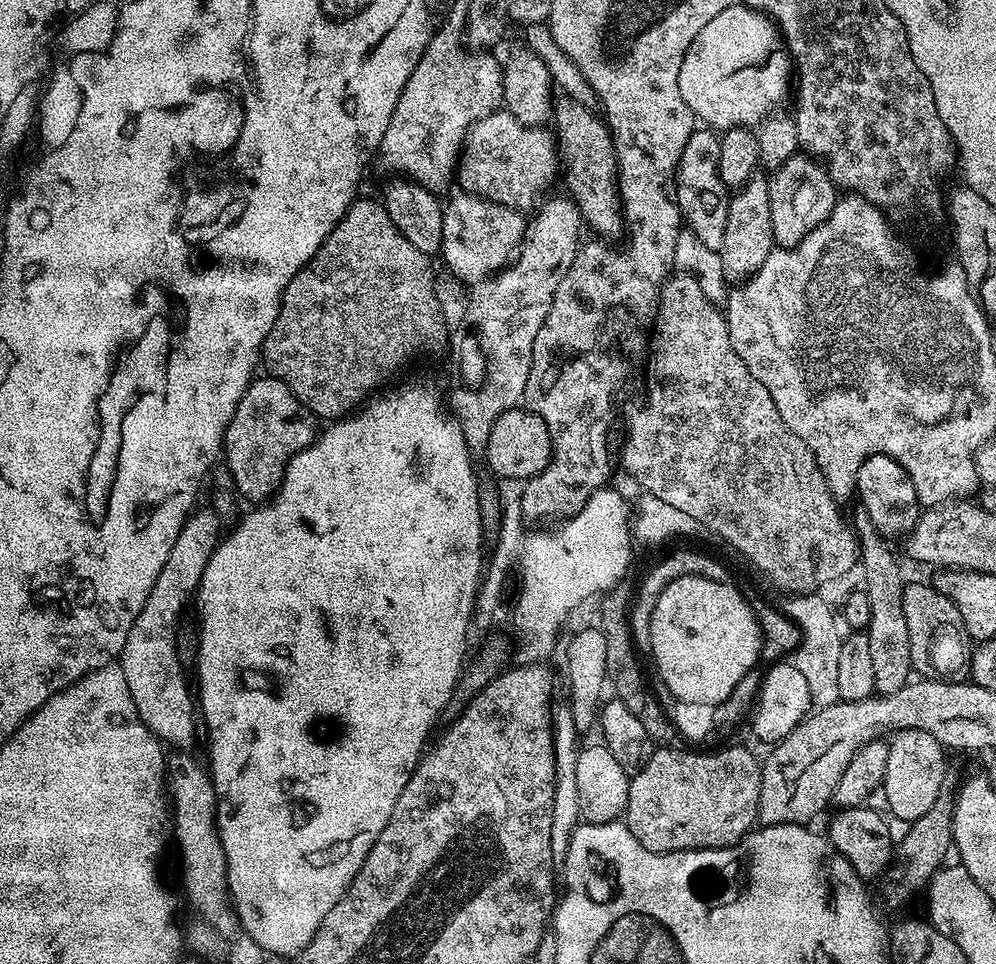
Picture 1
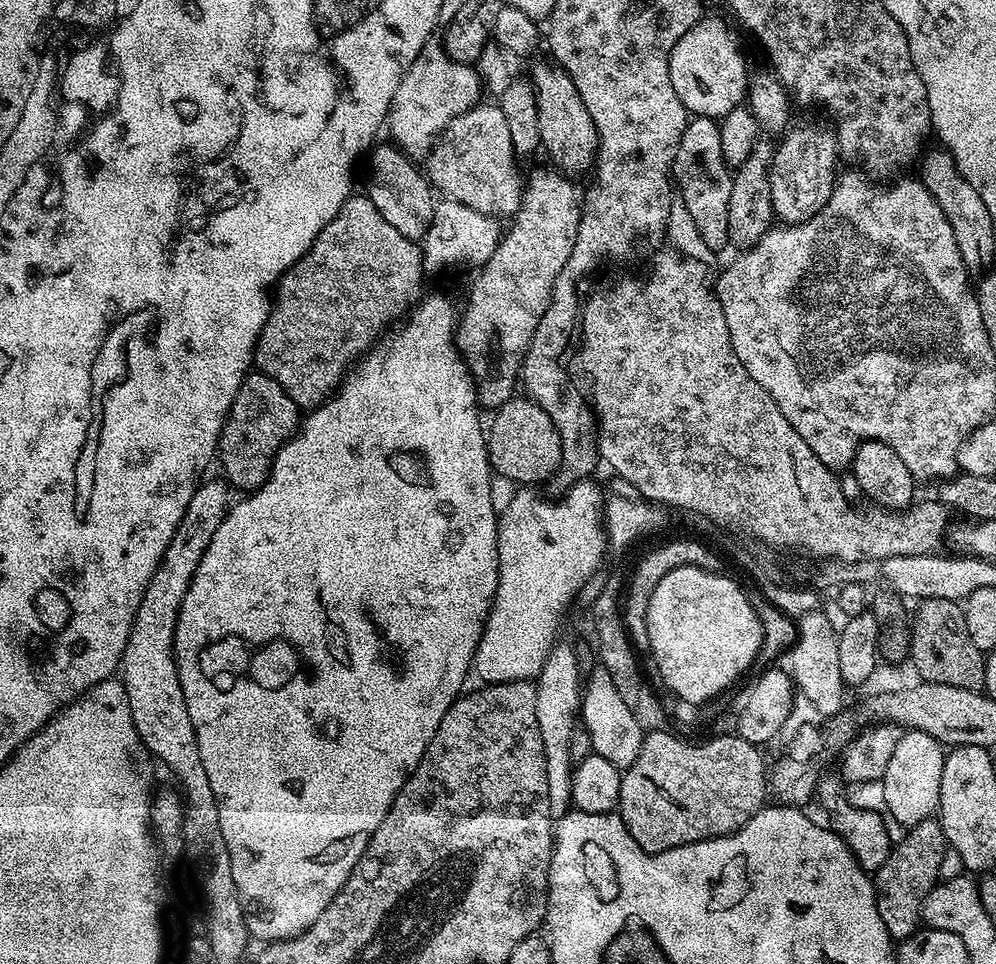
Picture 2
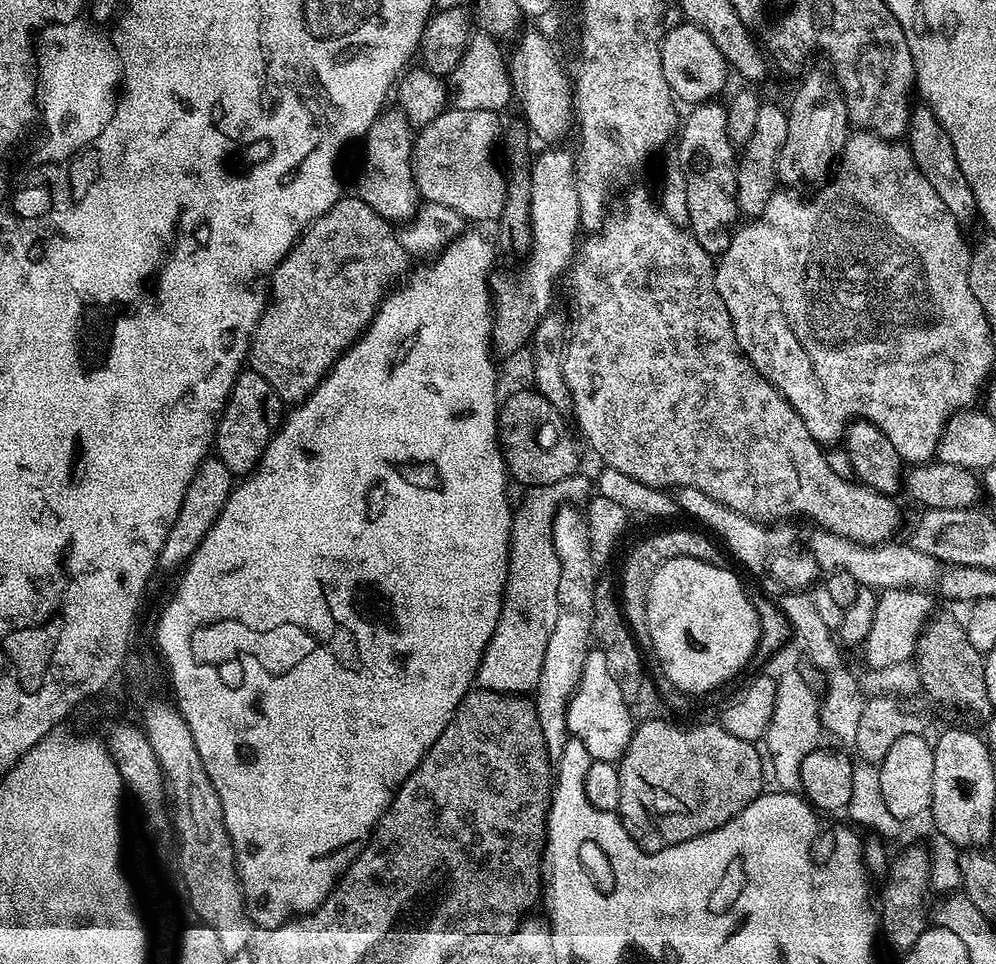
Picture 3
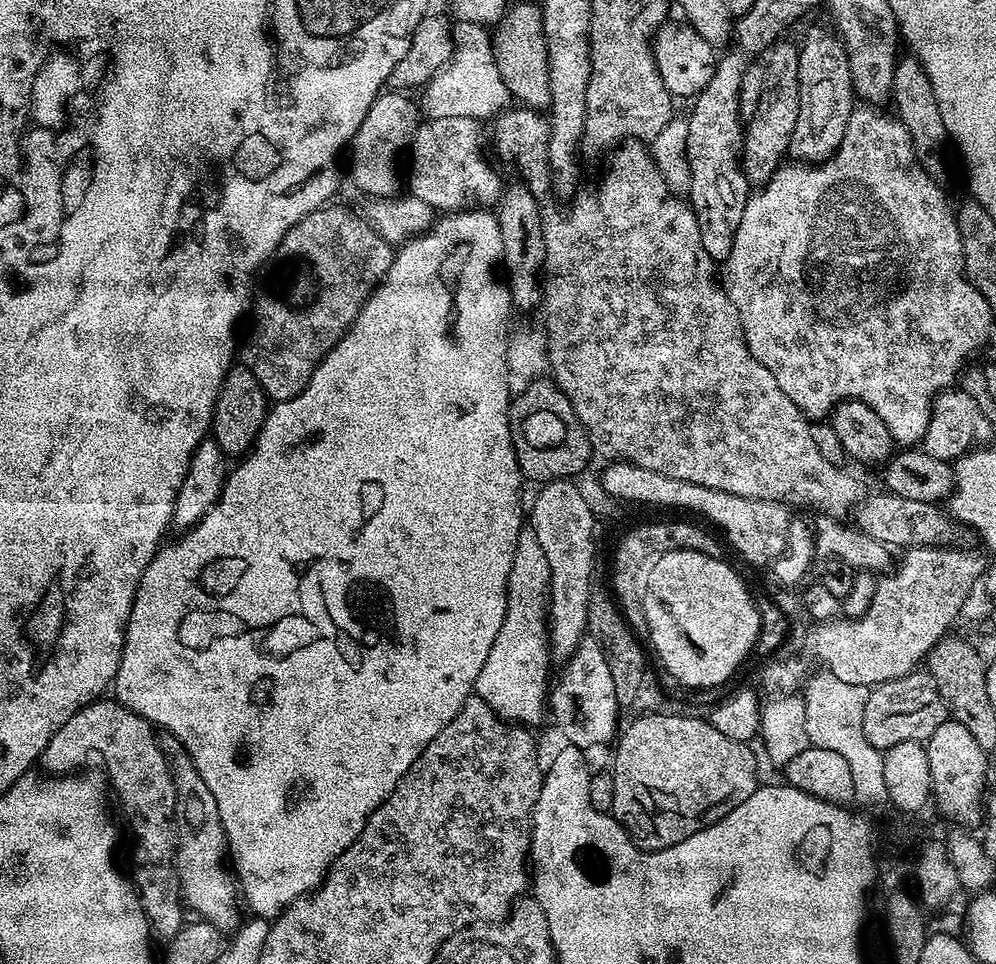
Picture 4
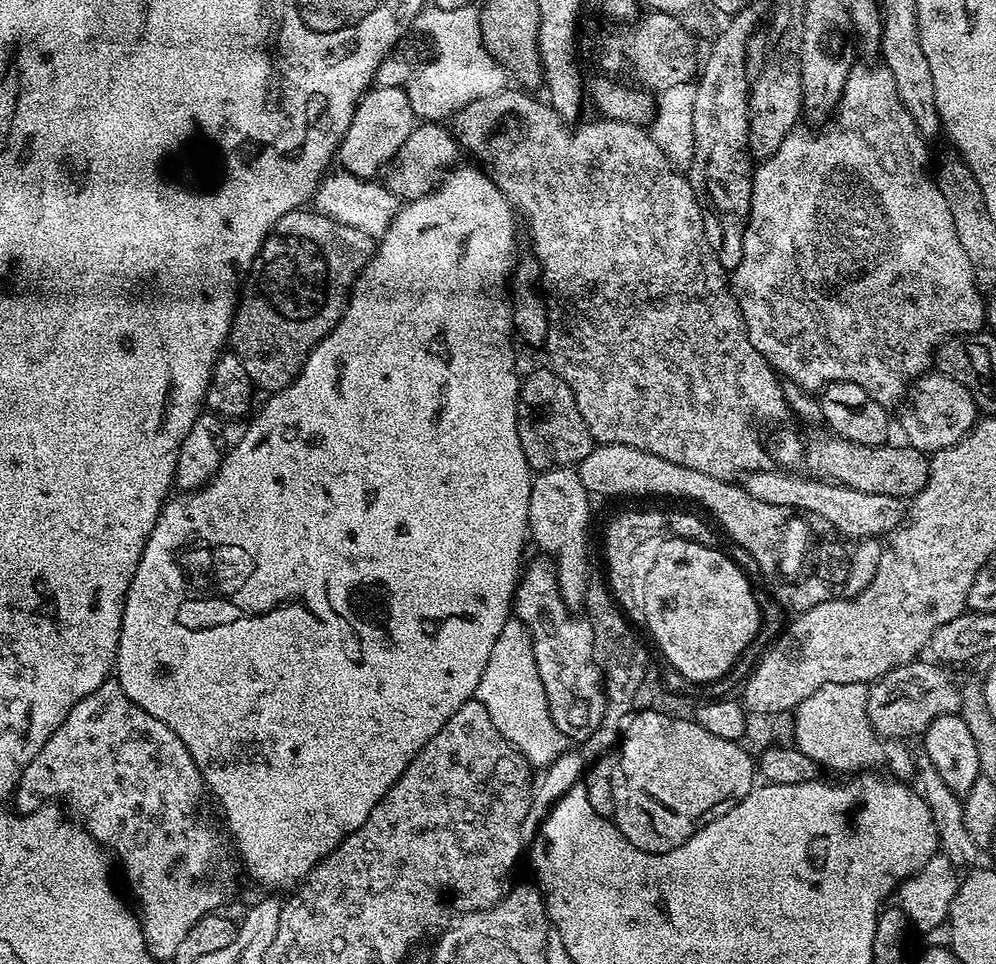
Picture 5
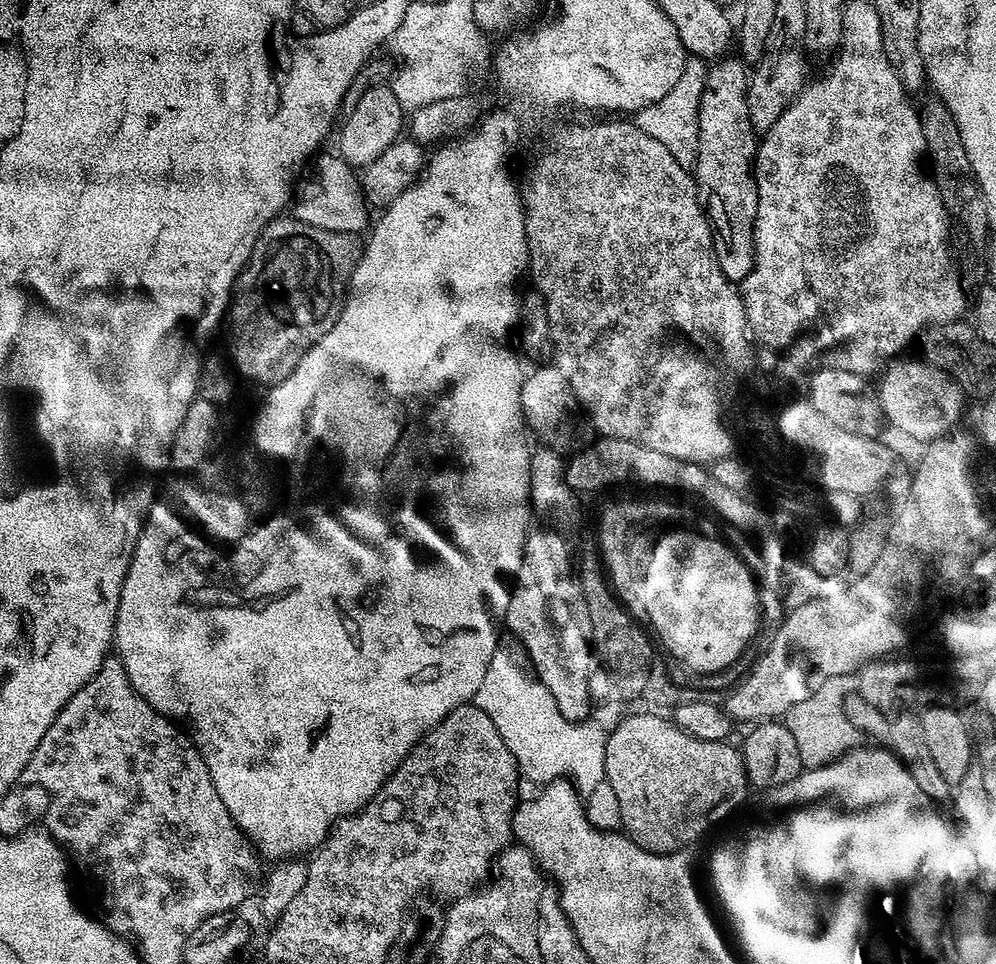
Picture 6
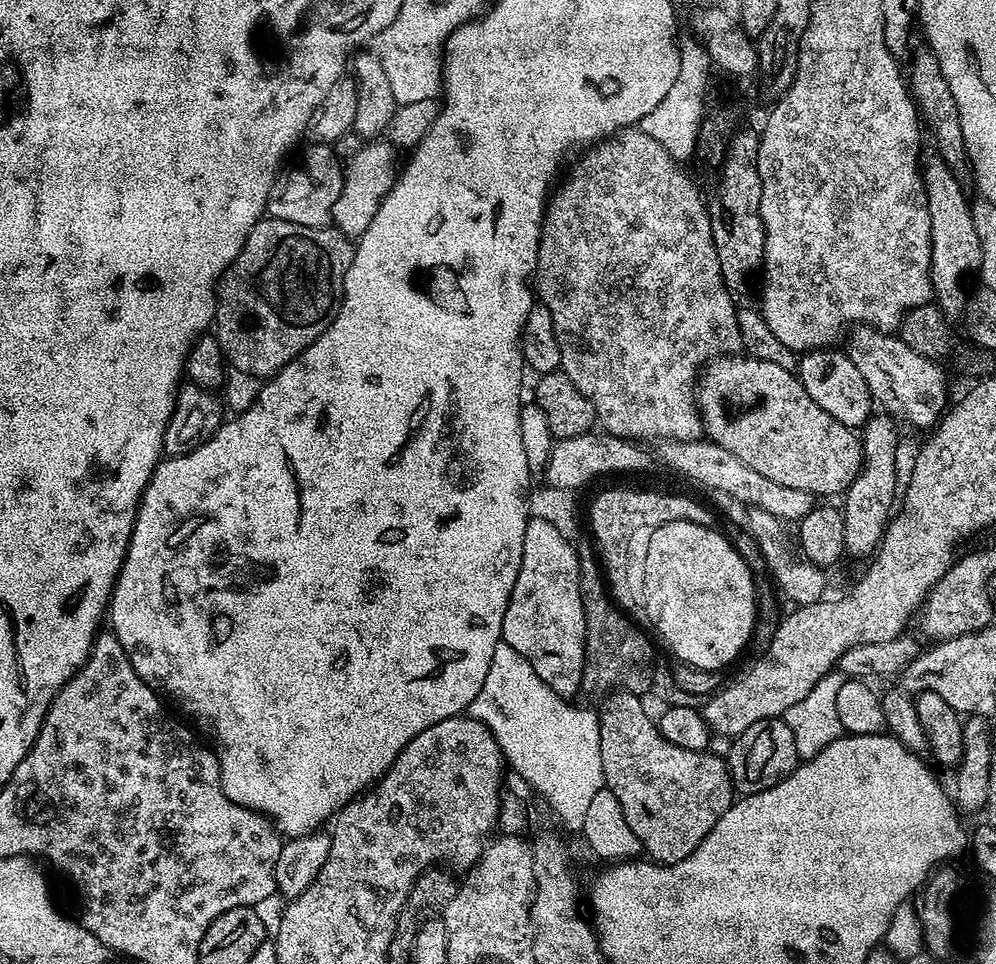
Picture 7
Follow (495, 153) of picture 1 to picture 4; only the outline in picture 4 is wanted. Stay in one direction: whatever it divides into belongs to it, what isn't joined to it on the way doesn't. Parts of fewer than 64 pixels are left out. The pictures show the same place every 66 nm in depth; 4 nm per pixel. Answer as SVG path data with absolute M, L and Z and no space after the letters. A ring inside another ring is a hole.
M454 117L425 119L417 127L410 145L412 165L408 168L408 176L406 172L406 188L411 196L426 202L433 210L460 210L469 202L492 206L499 201L502 183L484 157L486 132L480 126L481 121L474 117Z

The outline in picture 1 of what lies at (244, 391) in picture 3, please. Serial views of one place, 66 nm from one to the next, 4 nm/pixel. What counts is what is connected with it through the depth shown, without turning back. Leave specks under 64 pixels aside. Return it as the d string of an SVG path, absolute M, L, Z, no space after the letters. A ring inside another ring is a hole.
M267 374L253 379L234 410L234 418L230 418L230 426L226 426L222 445L222 460L228 463L235 491L241 497L256 500L252 502L267 501L284 479L288 459L314 443L318 435L316 424L317 417L293 394L290 386Z

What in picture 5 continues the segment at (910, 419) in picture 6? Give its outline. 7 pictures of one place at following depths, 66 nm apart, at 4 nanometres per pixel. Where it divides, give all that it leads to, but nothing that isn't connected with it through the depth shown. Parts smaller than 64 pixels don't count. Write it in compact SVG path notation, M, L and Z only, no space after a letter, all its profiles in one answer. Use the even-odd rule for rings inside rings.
M932 370L921 376L914 385L911 400L912 420L916 424L908 428L907 443L922 453L935 454L944 448L952 448L976 426L978 405L975 398L962 382L943 371Z

